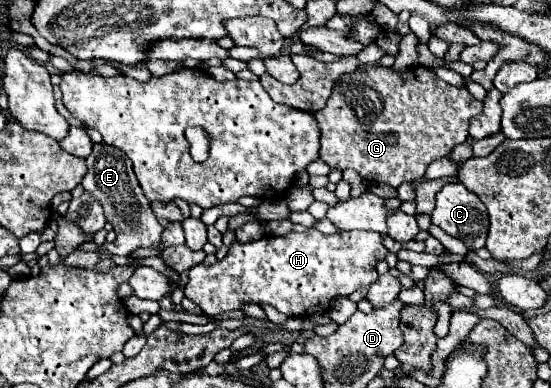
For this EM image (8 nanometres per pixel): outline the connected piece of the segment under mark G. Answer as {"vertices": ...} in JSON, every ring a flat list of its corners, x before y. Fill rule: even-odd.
{"vertices":[[412,67,410,71,364,69,342,75,332,89,324,109,314,117,322,131,320,159,332,169,354,169,366,181,398,187,404,181,418,181,428,165,446,157,456,145,468,139,468,121,482,111,482,101,474,99,466,87,454,87,436,77,432,69]]}

